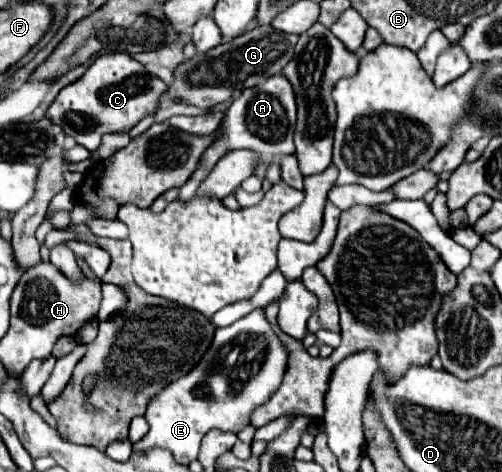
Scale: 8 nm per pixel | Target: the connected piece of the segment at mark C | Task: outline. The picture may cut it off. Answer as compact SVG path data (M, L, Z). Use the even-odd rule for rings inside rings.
M103 54L79 80L65 86L57 94L47 110L47 116L55 124L61 124L65 134L73 136L77 144L95 152L101 146L105 134L127 132L145 116L155 114L159 110L159 100L167 88L169 86L161 78L149 74L145 66L129 54Z

